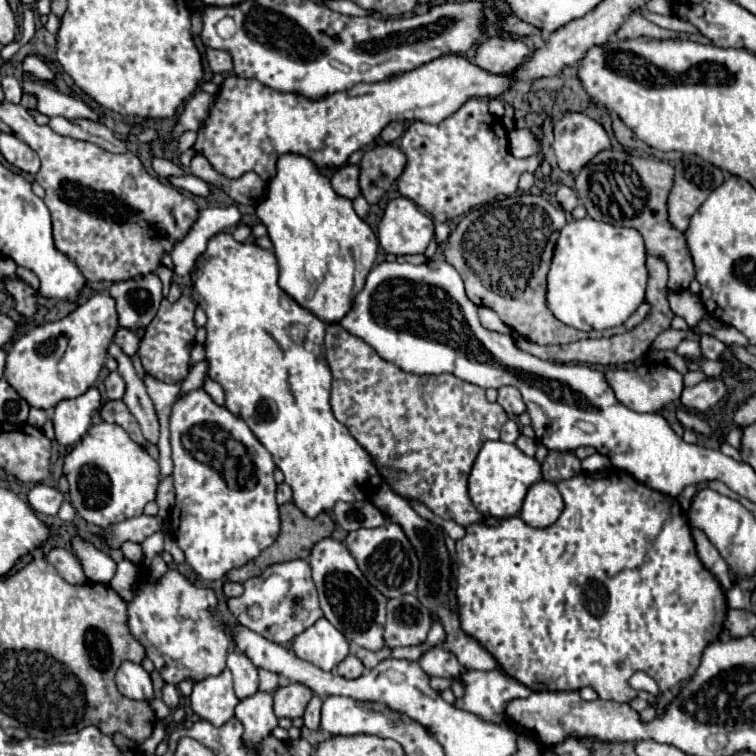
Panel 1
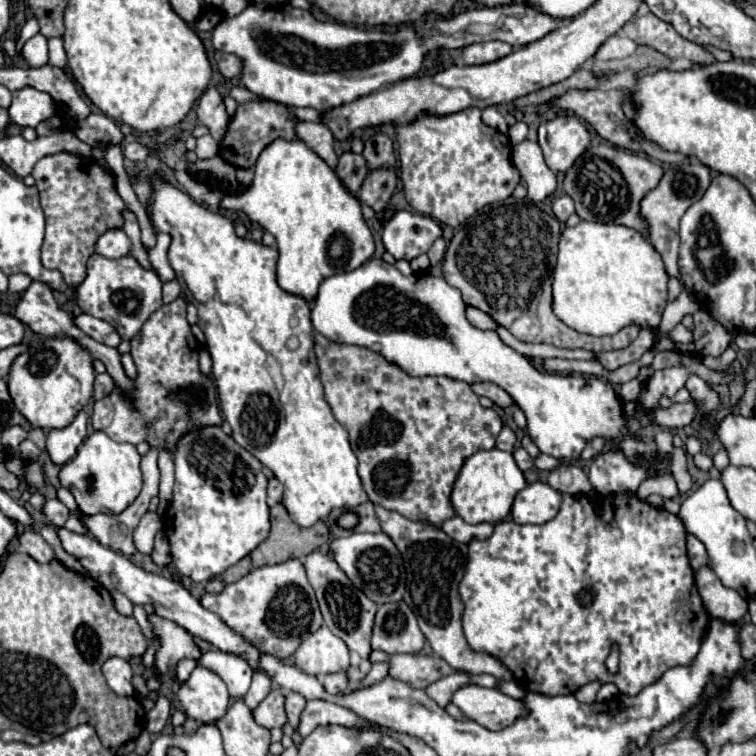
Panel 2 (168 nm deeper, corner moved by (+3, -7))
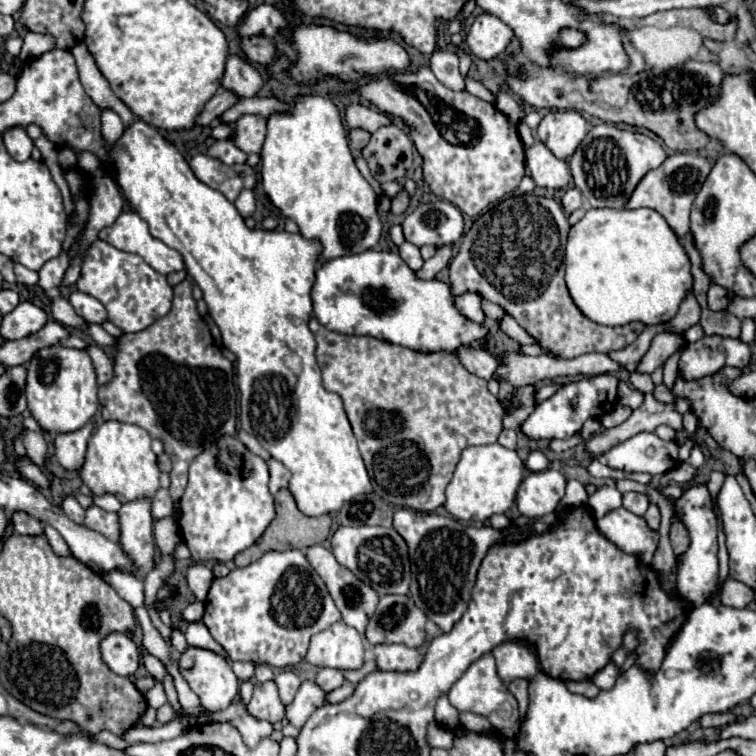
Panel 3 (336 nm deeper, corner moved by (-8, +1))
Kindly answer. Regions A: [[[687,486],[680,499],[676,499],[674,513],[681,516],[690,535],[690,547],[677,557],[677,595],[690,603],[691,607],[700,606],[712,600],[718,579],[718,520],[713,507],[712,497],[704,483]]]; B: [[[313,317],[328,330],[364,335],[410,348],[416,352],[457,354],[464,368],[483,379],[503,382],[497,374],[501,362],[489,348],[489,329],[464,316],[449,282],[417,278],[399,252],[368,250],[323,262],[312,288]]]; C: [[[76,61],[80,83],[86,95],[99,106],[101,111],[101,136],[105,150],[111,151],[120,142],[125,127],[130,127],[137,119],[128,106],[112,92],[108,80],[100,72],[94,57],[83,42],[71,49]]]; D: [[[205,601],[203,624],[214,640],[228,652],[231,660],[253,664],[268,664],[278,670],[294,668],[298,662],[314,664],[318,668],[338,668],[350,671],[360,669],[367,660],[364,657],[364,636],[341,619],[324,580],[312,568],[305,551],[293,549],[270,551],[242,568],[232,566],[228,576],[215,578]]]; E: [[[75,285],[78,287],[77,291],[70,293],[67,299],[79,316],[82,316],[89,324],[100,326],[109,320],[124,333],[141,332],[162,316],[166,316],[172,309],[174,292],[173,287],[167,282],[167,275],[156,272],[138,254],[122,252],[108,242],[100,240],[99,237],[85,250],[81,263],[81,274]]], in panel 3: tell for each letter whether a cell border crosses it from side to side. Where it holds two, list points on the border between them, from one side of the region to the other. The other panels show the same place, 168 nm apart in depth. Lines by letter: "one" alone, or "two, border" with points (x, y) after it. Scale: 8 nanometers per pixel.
A: one
B: two, border (486, 350), (480, 347), (463, 346), (457, 351), (457, 354)
C: two, border (102, 110), (104, 108), (111, 109), (125, 126)
D: two, border (341, 619), (322, 629), (309, 640), (304, 657), (305, 661)
E: two, border (77, 291), (83, 291), (92, 295), (105, 308), (109, 319)

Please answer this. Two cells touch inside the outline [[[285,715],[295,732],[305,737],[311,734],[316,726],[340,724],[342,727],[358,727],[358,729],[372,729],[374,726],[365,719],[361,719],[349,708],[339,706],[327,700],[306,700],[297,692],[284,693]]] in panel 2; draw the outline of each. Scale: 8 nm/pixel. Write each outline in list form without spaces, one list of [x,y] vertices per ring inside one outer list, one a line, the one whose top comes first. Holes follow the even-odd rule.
[[[297,692],[284,693],[285,696],[285,715],[287,715],[287,721],[293,728],[299,724],[301,717],[301,711],[305,708],[306,699]]]
[[[315,699],[306,700],[295,732],[305,737],[311,734],[316,726],[327,724],[340,724],[342,727],[358,727],[358,729],[374,728],[370,722],[361,719],[355,712],[349,711],[349,708],[327,700]]]

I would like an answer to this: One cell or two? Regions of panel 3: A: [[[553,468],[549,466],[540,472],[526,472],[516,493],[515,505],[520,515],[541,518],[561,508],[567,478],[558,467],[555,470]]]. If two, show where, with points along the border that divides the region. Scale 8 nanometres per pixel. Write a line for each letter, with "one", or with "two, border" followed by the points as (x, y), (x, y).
A: one

